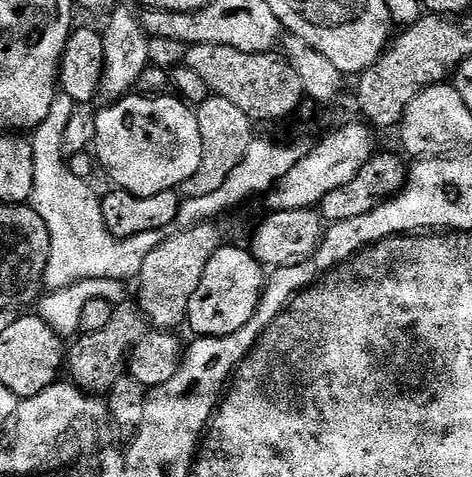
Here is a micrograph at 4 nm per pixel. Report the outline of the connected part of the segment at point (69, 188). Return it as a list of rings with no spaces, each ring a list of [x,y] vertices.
[[[57,96],[50,104],[46,120],[31,131],[32,143],[32,197],[33,210],[46,220],[50,232],[50,260],[44,273],[43,285],[53,292],[68,290],[71,286],[88,284],[84,282],[124,282],[127,278],[139,279],[146,256],[162,244],[166,234],[163,230],[142,232],[133,238],[116,238],[106,228],[106,220],[100,207],[101,195],[95,194],[83,178],[75,178],[68,169],[66,155],[62,148],[62,136],[66,124],[78,108],[78,103],[63,96]]]

